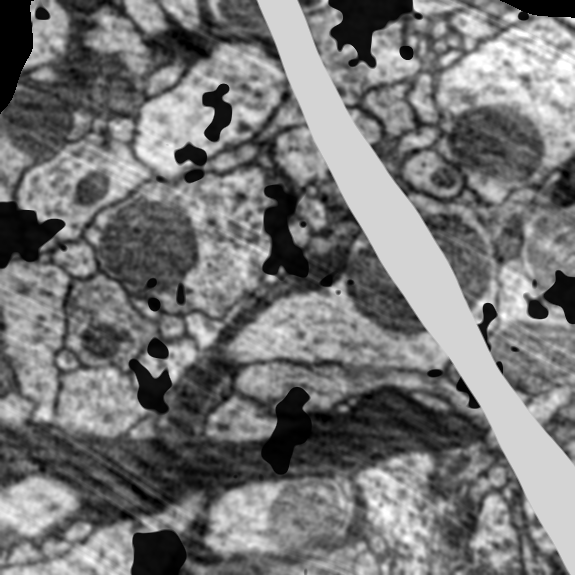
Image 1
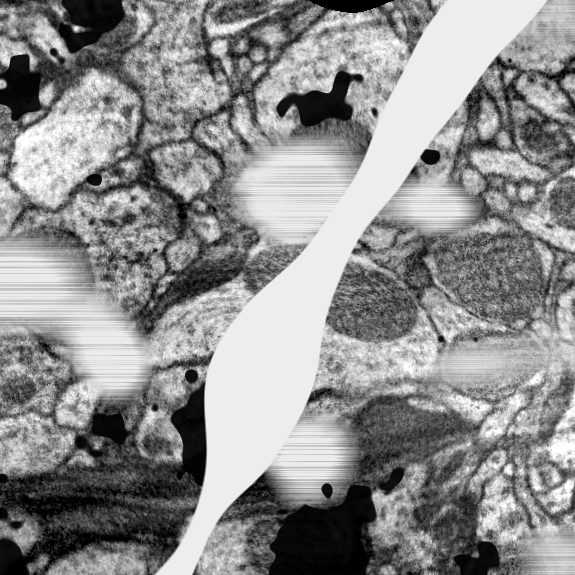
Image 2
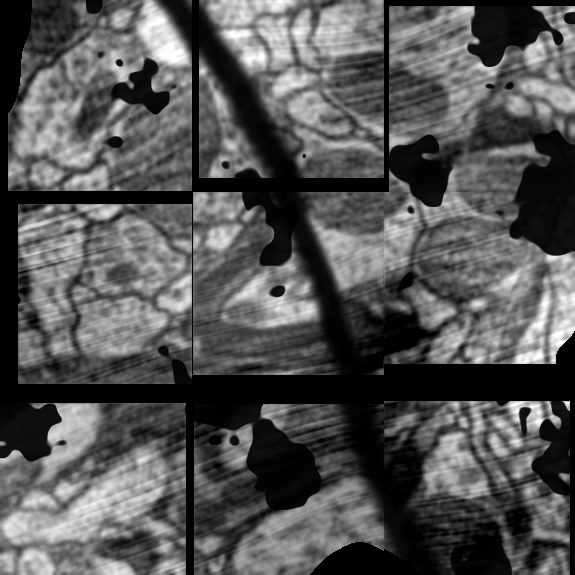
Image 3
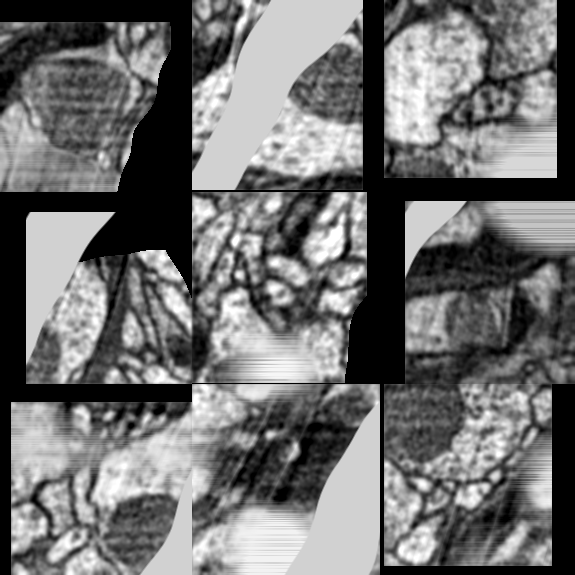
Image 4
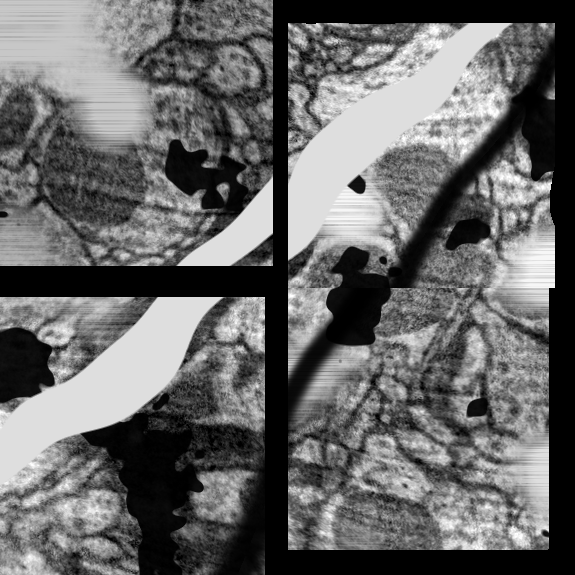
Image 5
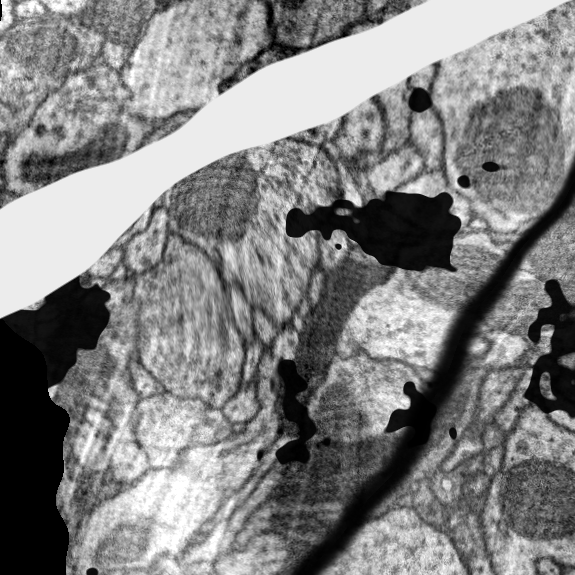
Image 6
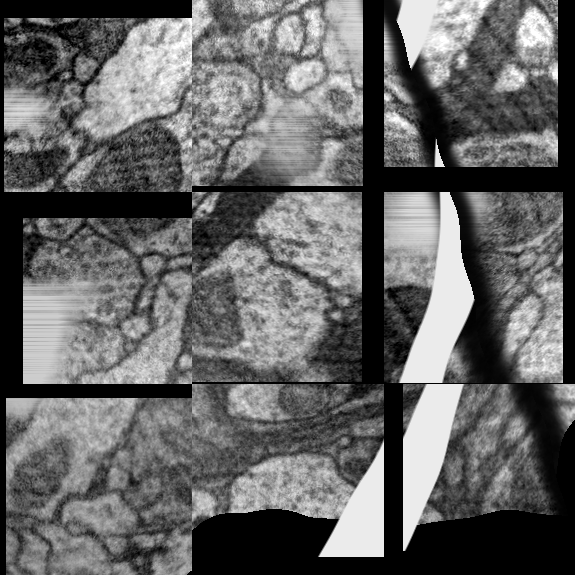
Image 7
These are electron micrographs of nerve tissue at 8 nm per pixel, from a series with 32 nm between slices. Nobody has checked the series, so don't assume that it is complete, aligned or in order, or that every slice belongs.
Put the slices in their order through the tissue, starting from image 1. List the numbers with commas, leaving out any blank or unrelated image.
1, 2, 3, 4, 5, 6, 7

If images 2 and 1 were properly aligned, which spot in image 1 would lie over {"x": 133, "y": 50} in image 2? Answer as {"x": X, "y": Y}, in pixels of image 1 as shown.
{"x": 315, "y": 14}

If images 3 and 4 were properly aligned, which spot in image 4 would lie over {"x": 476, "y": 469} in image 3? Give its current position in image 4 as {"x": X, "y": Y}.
{"x": 257, "y": 323}

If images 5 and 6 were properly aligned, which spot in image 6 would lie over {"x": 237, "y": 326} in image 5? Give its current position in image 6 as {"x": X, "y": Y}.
{"x": 353, "y": 342}

